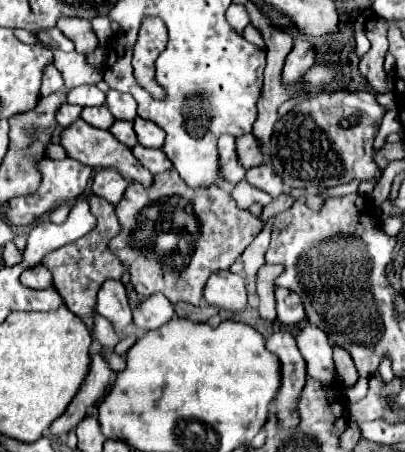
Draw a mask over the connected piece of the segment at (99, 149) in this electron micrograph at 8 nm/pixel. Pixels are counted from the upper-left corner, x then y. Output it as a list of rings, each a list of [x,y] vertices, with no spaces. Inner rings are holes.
[[[76,120],[70,128],[62,130],[62,146],[66,148],[68,156],[86,164],[86,166],[92,166],[92,168],[114,168],[118,170],[126,180],[132,180],[132,182],[140,182],[144,184],[146,188],[152,186],[152,180],[154,176],[134,158],[132,150],[122,144],[120,140],[116,140],[108,130],[100,130],[100,128],[92,128],[90,124],[86,124],[84,120]]]

